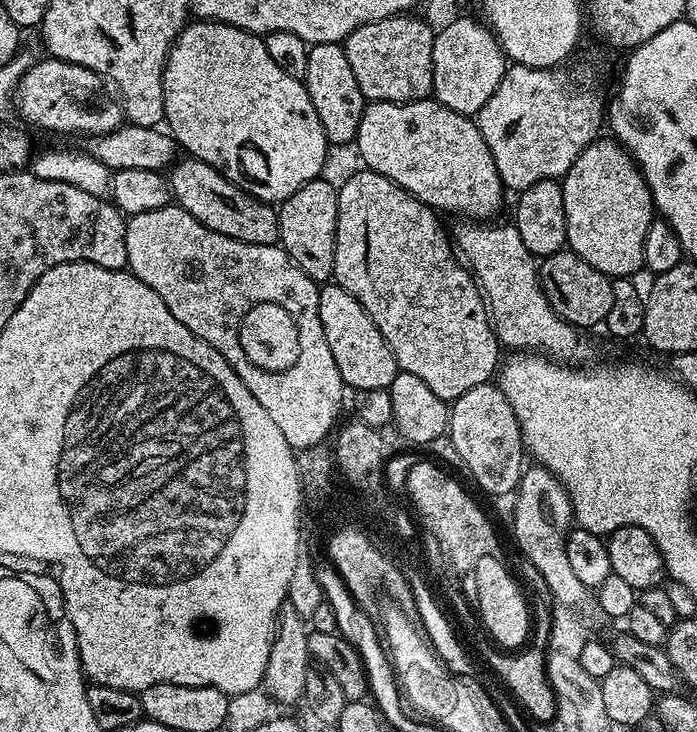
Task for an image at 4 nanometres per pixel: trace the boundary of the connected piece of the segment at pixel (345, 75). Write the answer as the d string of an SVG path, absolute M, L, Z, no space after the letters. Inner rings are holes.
M313 44L308 50L304 89L310 94L310 102L314 102L314 110L318 110L318 122L322 122L322 130L326 134L329 145L351 145L358 134L358 122L362 122L362 114L366 101L362 90L358 90L358 81L354 79L354 70L350 70L350 62L344 53L343 44Z

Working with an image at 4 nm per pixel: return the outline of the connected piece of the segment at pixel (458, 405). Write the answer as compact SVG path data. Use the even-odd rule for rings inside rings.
M495 383L474 386L474 390L466 390L466 394L451 401L446 435L458 452L460 464L468 467L486 495L511 497L519 488L520 474L526 467L522 430L506 394Z

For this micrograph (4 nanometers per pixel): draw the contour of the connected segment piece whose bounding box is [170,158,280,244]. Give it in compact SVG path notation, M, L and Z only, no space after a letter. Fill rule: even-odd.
M195 158L177 159L170 168L170 187L173 201L182 210L198 218L202 226L218 234L226 234L226 238L238 238L238 242L251 244L275 244L279 241L279 211L230 182L219 170L206 162Z

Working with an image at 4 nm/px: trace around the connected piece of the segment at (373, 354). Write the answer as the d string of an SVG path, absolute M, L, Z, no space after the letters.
M328 282L320 289L318 314L326 334L326 346L330 346L330 354L334 354L334 363L345 385L356 392L388 389L398 371L396 359L386 338L382 338L382 330L374 326L364 307L341 284Z

